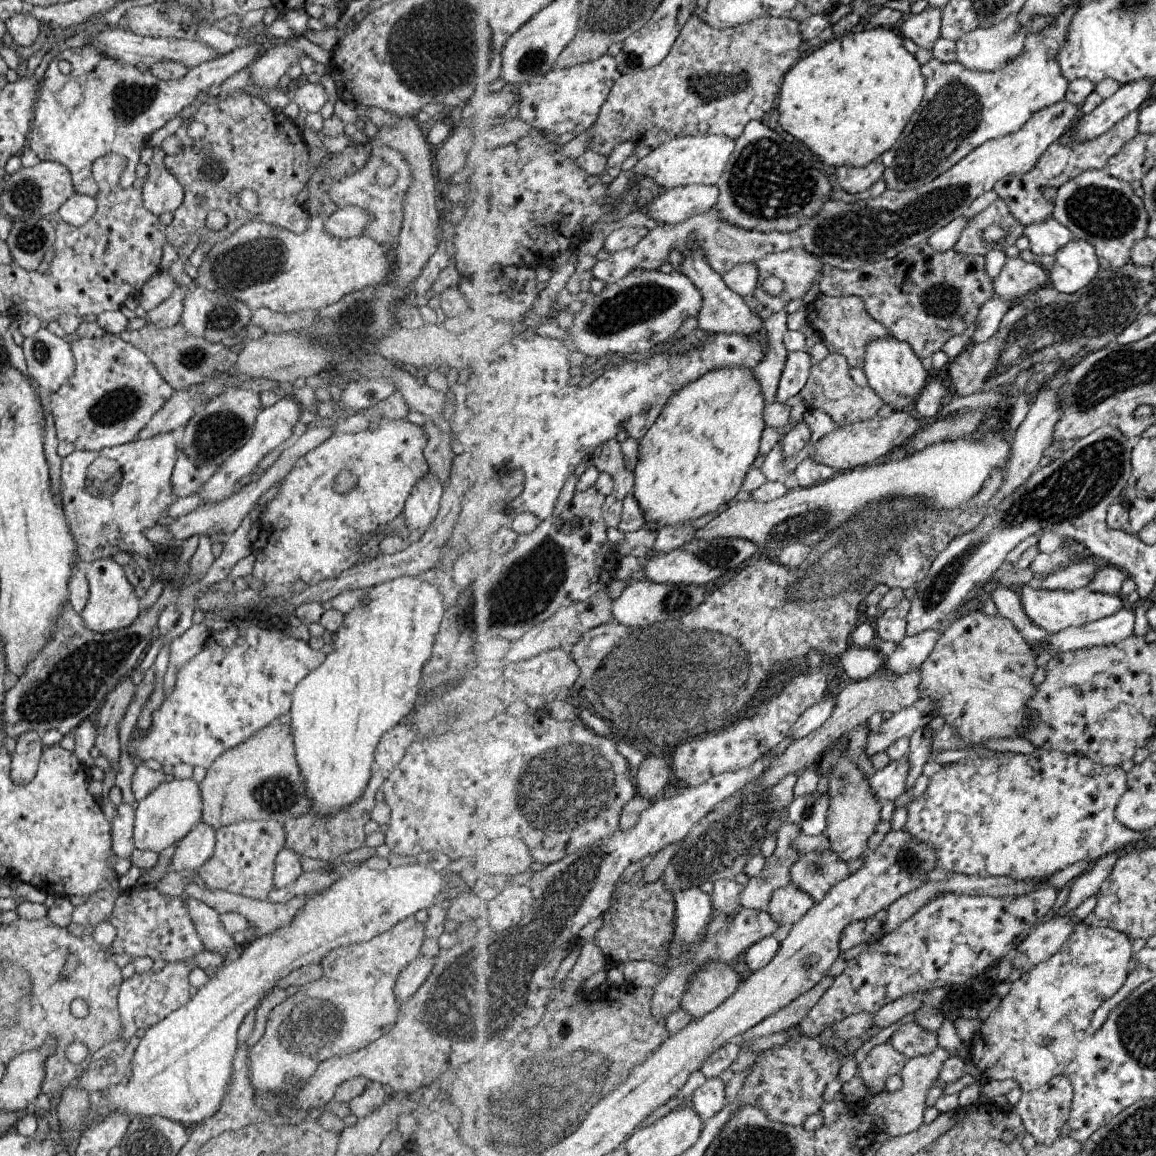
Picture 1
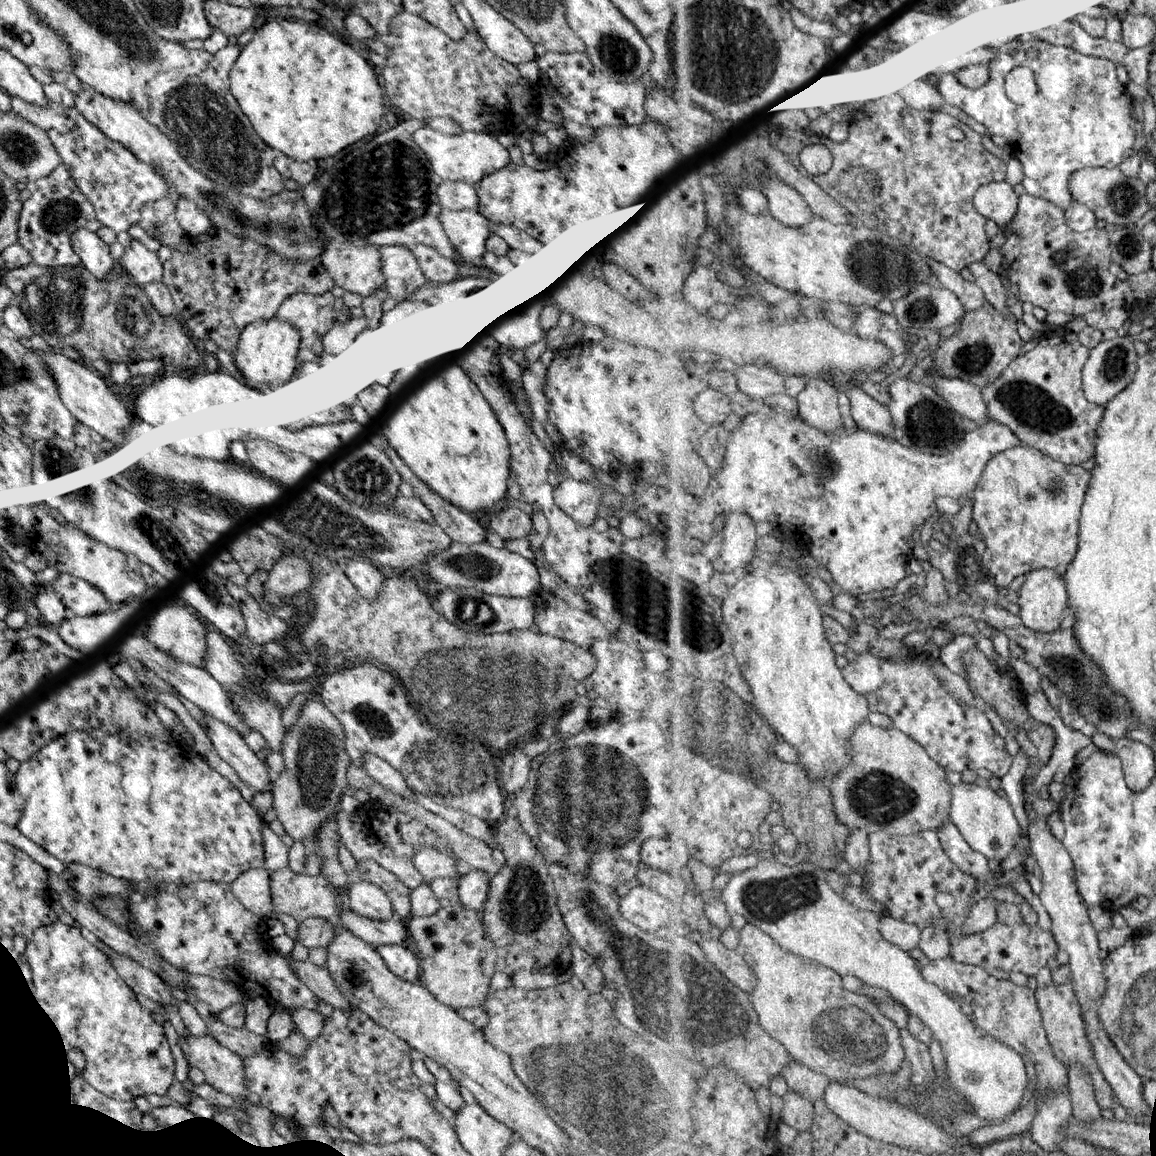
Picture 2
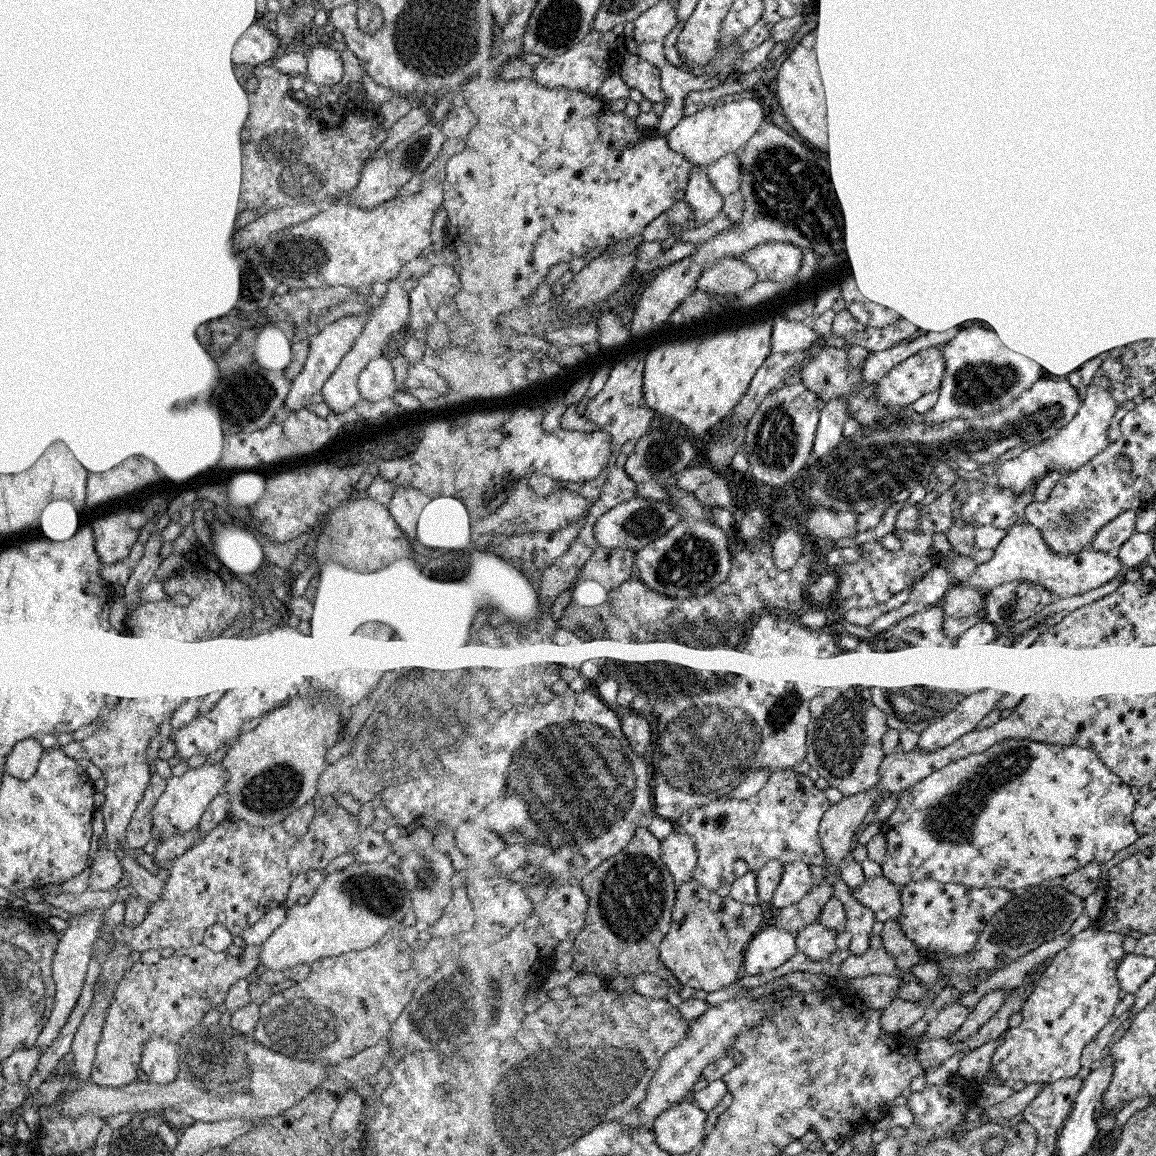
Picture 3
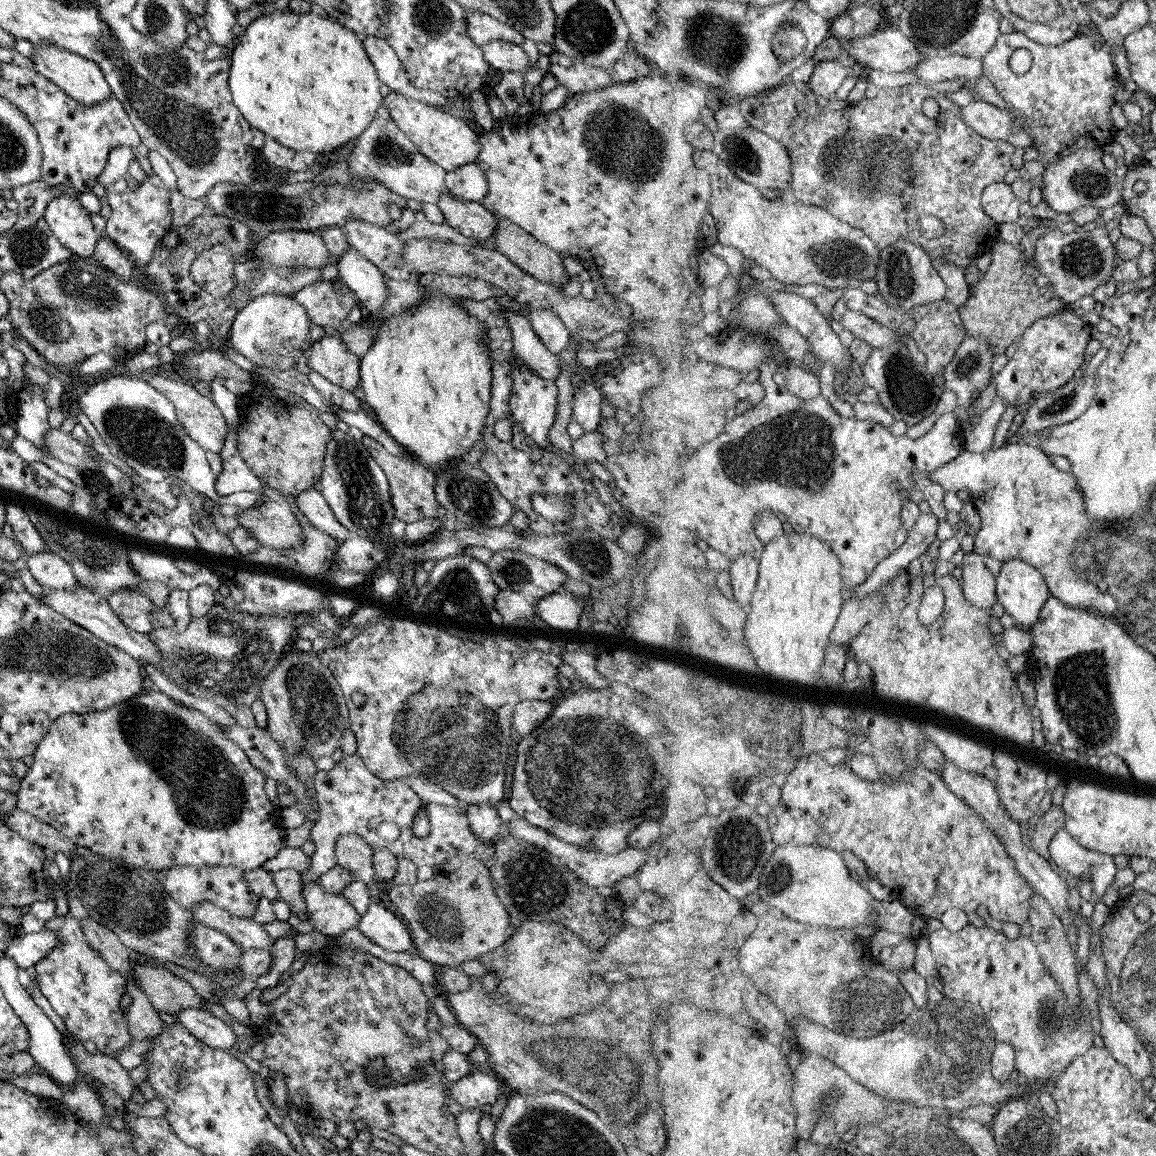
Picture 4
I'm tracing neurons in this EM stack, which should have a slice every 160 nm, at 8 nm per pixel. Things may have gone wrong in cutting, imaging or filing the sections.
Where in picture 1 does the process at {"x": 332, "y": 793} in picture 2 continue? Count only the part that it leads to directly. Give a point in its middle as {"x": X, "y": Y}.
{"x": 854, "y": 811}

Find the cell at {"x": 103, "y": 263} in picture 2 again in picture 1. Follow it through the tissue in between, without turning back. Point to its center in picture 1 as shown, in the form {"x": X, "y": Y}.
{"x": 1077, "y": 263}

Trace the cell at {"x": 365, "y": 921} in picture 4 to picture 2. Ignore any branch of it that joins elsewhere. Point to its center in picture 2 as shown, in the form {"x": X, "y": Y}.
{"x": 403, "y": 964}

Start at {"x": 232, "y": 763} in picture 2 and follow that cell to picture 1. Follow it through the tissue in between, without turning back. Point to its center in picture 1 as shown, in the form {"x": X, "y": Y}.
{"x": 888, "y": 784}

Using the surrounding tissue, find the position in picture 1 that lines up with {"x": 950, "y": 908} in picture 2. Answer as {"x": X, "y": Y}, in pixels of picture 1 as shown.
{"x": 212, "y": 893}

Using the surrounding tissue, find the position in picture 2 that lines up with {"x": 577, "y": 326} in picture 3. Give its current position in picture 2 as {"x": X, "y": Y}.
{"x": 577, "y": 313}

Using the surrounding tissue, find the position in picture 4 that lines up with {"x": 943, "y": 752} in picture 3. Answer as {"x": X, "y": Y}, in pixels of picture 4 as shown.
{"x": 213, "y": 727}

